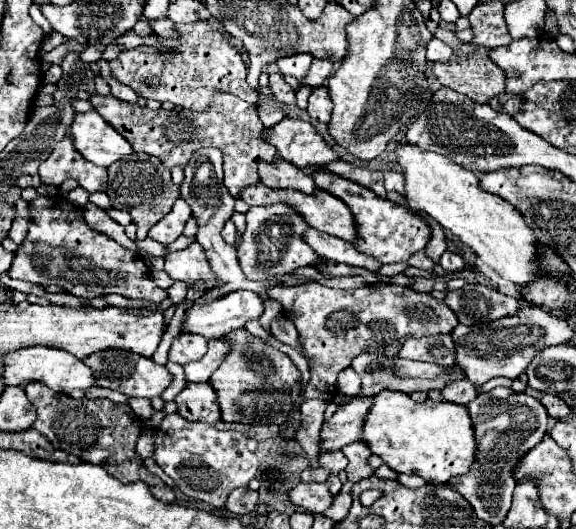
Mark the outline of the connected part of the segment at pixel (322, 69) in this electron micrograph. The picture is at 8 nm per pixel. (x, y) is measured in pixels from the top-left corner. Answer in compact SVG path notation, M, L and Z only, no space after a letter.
M315 59L309 67L309 75L305 75L303 79L299 79L301 87L319 87L323 85L323 81L333 73L333 63L327 59Z

